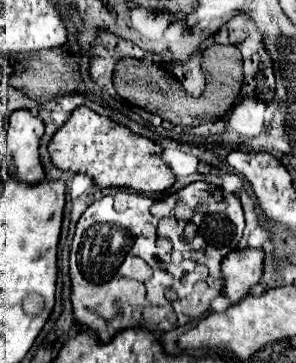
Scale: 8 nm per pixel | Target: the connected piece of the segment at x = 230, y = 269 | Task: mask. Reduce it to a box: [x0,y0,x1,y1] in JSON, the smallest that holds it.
[222,249,262,303]

